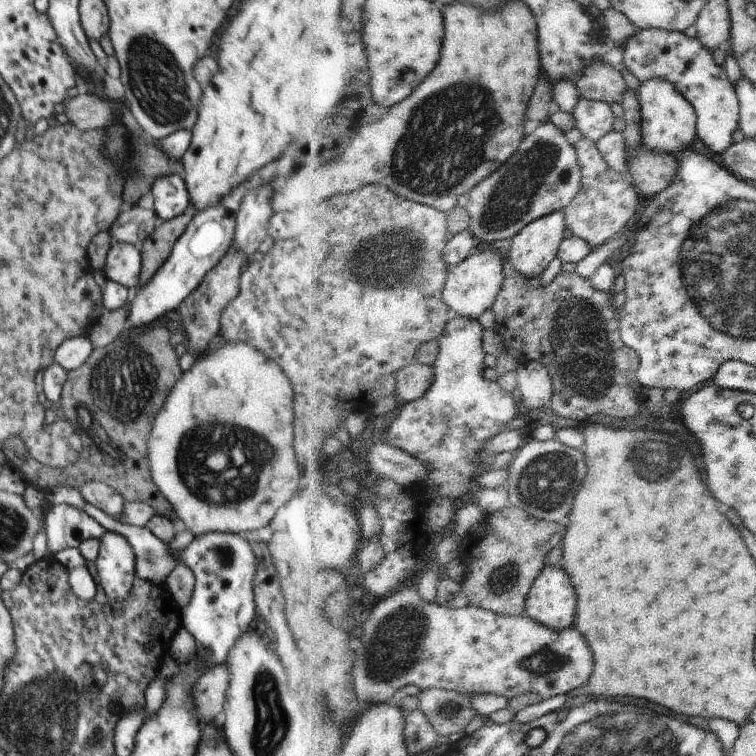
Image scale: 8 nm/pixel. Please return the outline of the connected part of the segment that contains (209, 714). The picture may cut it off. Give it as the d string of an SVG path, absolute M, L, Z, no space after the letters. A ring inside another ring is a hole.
M215 664L192 684L190 692L194 696L194 706L204 725L224 712L230 677L226 664Z

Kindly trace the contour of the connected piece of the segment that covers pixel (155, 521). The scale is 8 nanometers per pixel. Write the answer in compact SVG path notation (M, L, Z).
M161 326L128 327L111 345L95 348L80 368L67 371L58 405L63 408L65 420L80 435L82 451L72 465L52 467L50 480L50 492L62 484L79 487L81 482L100 481L116 489L125 502L147 503L157 514L145 527L167 543L175 538L178 526L163 515L173 506L153 481L147 439L164 400L183 375L180 359L170 345L170 336Z

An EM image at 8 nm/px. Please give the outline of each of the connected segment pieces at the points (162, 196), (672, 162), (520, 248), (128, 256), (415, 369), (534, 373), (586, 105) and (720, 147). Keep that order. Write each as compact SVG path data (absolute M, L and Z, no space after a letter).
M178 174L158 177L151 191L155 210L164 221L180 216L191 203L186 183Z
M644 146L636 157L628 156L631 174L647 199L669 189L681 172L681 160L675 154L655 153Z
M558 211L534 221L532 225L527 226L517 237L513 238L514 244L509 254L512 264L529 278L542 276L559 256L562 243L566 240L564 234L566 234L567 227L568 218L565 211Z
M112 240L102 269L110 281L117 282L132 292L139 288L142 266L140 247L132 243Z
M414 362L398 373L400 399L411 403L423 399L437 381L435 366Z
M540 361L527 362L518 370L519 399L528 408L542 408L552 402L555 382L551 370Z
M581 98L574 113L577 128L594 142L602 140L604 136L614 131L617 117L609 102Z
M678 31L674 34L674 82L673 82L690 102L694 103L699 114L699 138L716 154L723 155L733 147L732 138L734 132L741 128L741 96L737 86L728 74L725 64L718 64L714 60L711 48L707 47L703 40L697 37L690 37Z

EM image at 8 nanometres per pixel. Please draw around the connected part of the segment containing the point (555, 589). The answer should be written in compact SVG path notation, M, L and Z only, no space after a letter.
M561 565L547 566L529 596L525 614L554 630L574 626L578 594L568 571Z

